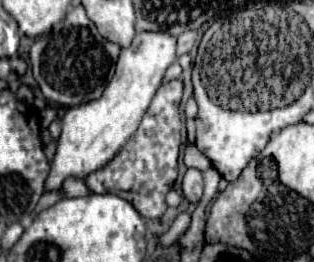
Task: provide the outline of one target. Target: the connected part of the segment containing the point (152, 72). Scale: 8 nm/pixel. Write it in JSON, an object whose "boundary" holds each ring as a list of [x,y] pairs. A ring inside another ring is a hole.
{"boundary":[[[138,32],[130,48],[120,52],[116,74],[112,82],[104,88],[102,96],[72,106],[62,118],[62,134],[58,138],[56,154],[50,162],[50,172],[44,184],[46,192],[62,194],[62,182],[68,178],[86,180],[88,174],[104,168],[136,132],[144,112],[148,110],[166,68],[176,62],[176,38],[166,36],[166,32]]]}

